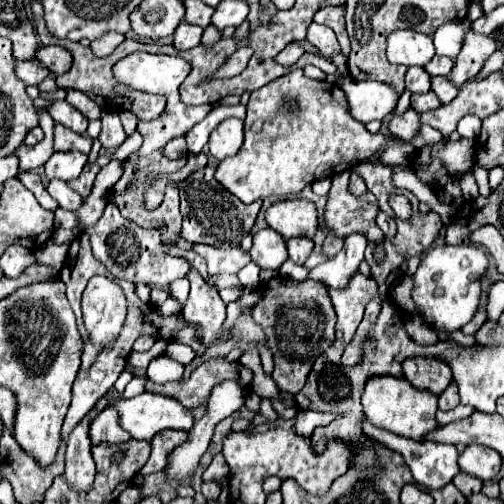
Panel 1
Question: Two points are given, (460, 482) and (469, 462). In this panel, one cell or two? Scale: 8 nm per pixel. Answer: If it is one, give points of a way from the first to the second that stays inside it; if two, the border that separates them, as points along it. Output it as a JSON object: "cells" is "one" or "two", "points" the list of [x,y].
{"cells":"two","points":[[461,471],[465,472],[466,474],[471,474],[472,476],[476,476],[476,478],[483,480],[483,483]]}

